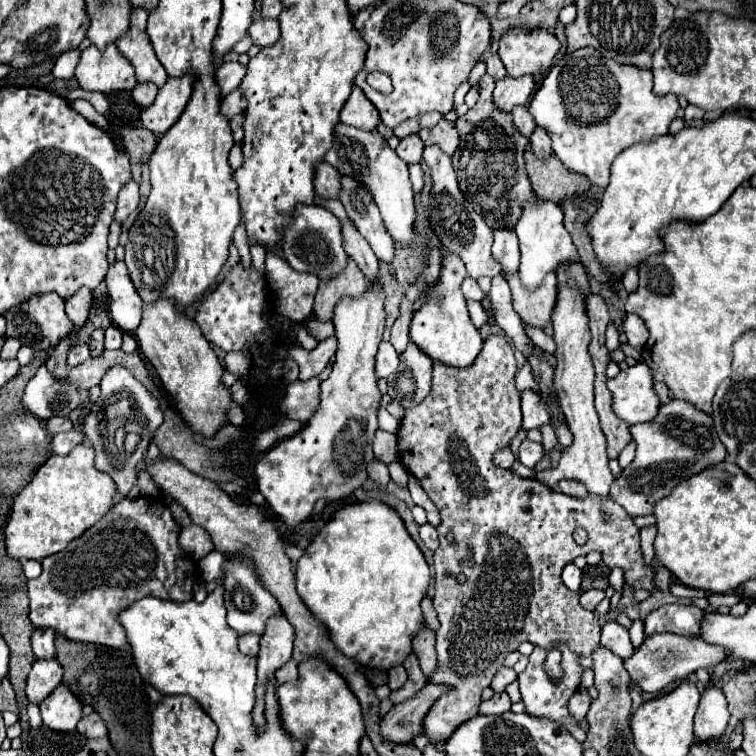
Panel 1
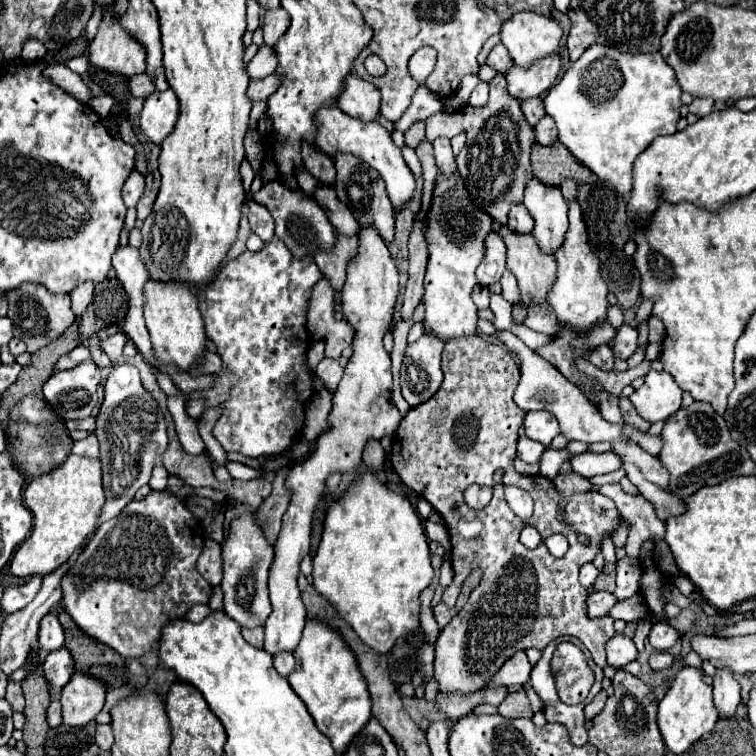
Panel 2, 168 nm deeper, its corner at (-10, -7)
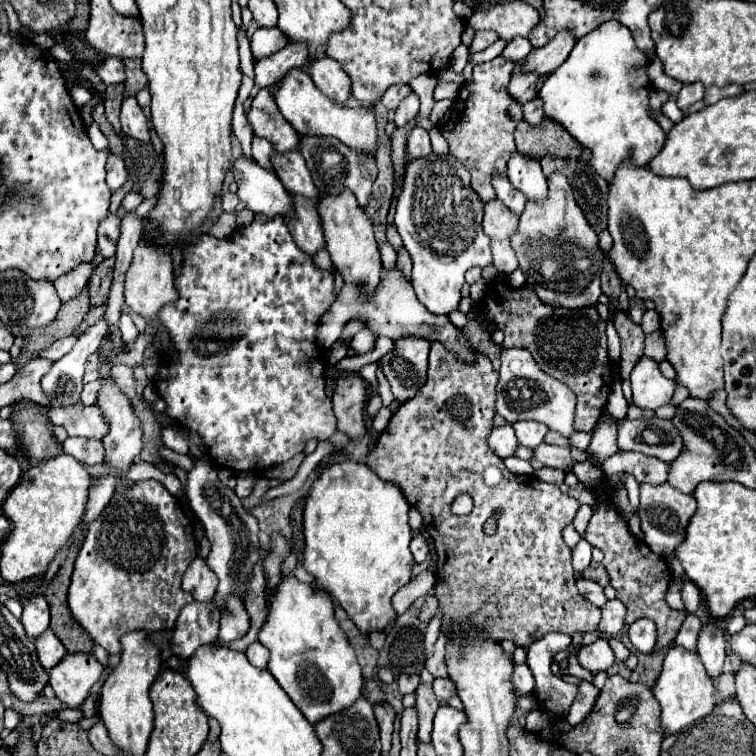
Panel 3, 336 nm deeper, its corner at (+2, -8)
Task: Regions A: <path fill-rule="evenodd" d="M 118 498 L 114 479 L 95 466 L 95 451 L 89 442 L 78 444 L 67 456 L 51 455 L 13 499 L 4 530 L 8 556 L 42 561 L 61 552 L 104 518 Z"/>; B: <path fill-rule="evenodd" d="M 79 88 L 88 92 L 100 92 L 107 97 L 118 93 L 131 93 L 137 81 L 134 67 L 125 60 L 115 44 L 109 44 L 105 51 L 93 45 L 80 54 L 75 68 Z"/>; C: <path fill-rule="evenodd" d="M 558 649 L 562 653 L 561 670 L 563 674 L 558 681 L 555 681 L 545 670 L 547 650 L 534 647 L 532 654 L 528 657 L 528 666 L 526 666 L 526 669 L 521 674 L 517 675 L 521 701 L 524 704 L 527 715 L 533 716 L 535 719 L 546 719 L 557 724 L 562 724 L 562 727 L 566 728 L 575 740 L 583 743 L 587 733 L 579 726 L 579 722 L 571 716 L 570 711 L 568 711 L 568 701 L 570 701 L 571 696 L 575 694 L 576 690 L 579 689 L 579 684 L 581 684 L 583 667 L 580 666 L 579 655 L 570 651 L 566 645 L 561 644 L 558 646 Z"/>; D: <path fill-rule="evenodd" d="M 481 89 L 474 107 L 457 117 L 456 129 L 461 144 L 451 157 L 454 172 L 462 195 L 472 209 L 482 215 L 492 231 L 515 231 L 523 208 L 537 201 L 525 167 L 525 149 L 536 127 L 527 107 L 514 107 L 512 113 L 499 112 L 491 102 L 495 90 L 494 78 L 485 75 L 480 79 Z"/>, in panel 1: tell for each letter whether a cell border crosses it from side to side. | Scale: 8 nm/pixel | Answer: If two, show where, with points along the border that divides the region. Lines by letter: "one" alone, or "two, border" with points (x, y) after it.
A: one
B: one
C: one
D: two, border (511, 113), (510, 116), (514, 126), (528, 139)

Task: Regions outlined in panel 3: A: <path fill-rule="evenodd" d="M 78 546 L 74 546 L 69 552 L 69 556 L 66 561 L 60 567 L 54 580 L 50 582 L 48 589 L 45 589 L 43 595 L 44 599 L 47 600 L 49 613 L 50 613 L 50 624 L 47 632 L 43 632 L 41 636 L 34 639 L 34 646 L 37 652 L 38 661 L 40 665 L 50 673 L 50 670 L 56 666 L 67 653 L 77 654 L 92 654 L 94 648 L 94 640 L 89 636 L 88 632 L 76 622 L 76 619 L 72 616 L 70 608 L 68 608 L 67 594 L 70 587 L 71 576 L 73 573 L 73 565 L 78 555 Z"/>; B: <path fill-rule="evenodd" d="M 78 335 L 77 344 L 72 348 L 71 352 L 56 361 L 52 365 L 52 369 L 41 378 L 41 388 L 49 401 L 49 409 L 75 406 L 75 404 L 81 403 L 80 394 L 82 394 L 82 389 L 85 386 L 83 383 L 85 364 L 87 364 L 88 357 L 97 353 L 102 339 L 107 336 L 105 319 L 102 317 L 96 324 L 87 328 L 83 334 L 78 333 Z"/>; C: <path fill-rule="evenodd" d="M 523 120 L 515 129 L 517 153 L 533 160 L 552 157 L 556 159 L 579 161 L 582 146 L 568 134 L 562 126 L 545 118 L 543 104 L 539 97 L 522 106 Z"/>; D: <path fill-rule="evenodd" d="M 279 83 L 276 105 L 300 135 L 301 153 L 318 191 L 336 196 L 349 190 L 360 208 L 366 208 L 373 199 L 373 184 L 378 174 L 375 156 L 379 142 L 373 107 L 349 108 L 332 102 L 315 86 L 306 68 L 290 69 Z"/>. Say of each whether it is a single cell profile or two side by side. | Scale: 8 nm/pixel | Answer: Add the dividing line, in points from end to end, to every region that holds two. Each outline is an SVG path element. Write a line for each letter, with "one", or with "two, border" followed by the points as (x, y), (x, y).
A: two, border (50, 628), (58, 640), (67, 652)
B: one
C: two, border (523, 119), (534, 126), (545, 119)
D: two, border (300, 135), (332, 136), (350, 148), (374, 157)

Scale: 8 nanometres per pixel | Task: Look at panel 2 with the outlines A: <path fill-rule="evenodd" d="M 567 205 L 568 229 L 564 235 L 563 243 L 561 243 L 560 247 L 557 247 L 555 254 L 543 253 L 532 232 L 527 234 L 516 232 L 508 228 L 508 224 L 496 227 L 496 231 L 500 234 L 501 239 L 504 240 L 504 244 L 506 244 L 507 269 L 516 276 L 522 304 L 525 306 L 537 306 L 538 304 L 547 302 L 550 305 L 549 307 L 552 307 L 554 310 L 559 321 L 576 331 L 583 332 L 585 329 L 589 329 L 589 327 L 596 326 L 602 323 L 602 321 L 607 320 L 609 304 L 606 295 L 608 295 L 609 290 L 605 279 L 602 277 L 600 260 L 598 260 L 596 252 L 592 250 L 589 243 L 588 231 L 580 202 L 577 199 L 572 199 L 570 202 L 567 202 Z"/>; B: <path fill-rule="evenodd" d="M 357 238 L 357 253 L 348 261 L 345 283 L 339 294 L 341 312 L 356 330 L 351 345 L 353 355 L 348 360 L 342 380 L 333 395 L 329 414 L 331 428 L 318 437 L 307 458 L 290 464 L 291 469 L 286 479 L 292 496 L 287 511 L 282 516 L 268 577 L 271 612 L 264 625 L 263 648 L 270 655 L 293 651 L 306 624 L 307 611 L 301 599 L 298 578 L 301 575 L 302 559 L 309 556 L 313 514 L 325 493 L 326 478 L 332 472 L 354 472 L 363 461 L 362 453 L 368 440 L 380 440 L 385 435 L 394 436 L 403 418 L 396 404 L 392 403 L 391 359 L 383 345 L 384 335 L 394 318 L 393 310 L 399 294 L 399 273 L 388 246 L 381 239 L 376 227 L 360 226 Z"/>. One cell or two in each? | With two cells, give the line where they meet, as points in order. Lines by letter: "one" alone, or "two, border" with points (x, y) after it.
A: two, border (555, 254), (555, 275), (548, 287), (546, 301)
B: one

